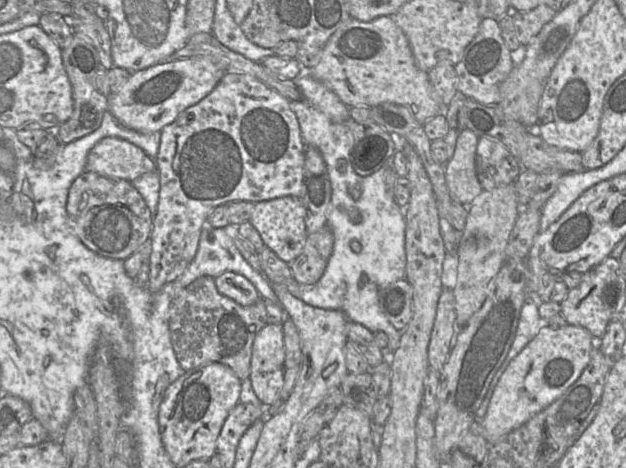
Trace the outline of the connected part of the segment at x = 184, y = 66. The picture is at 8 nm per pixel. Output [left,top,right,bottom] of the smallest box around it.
[108,57,226,132]

